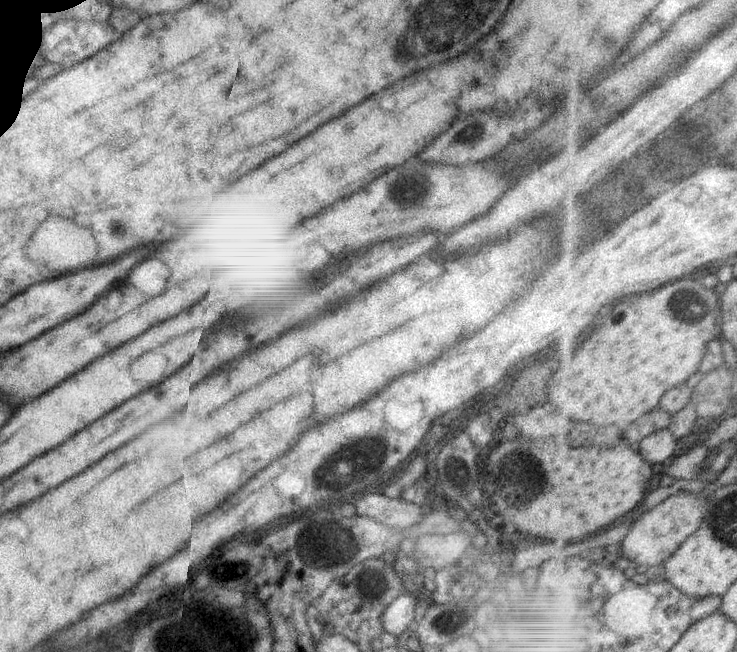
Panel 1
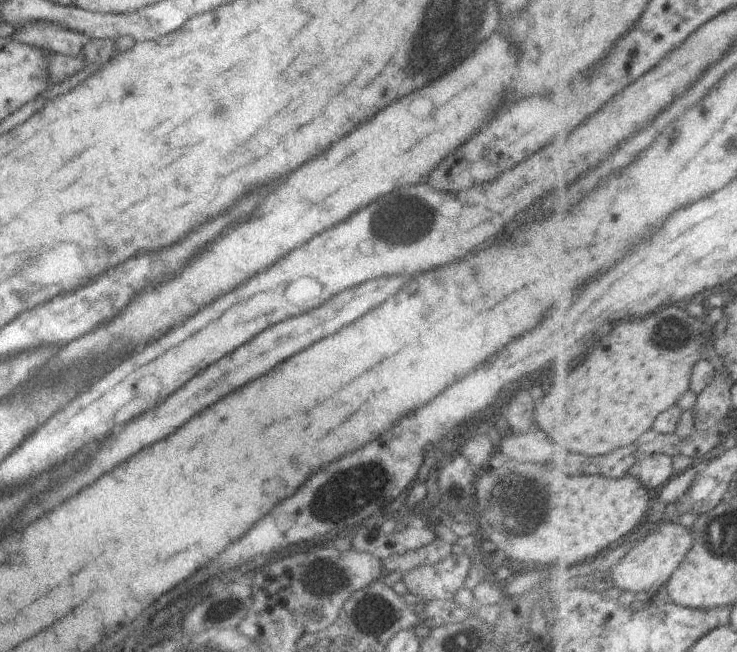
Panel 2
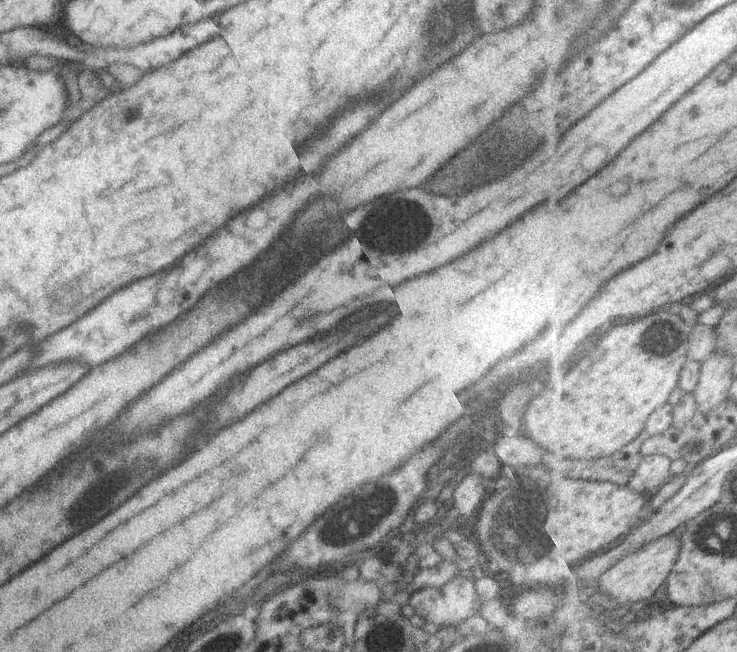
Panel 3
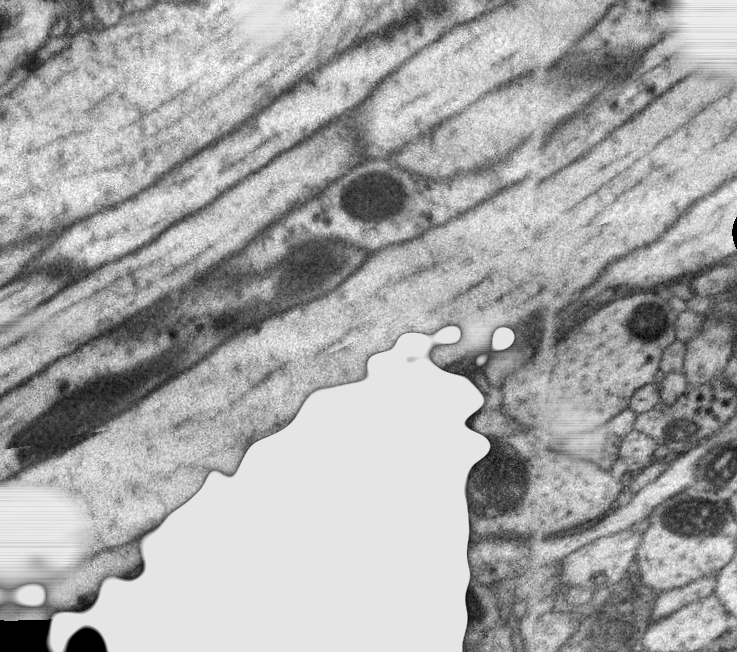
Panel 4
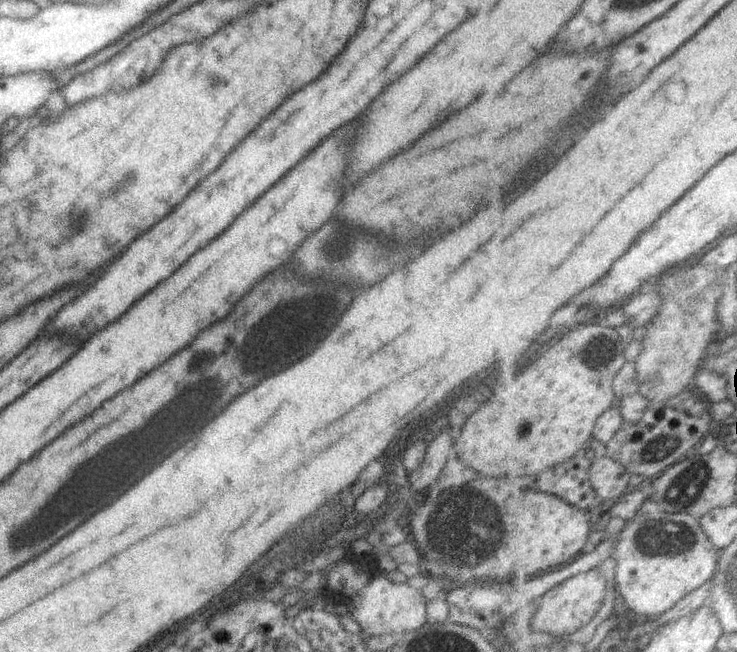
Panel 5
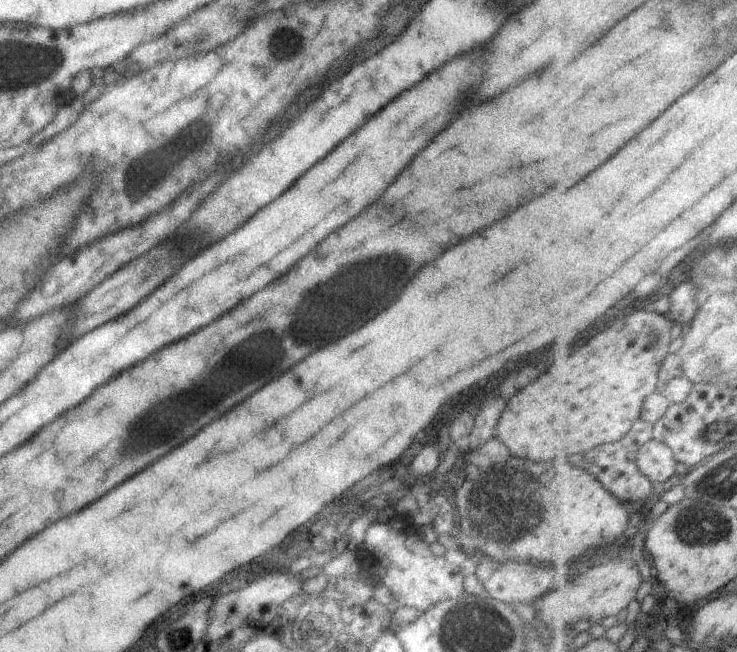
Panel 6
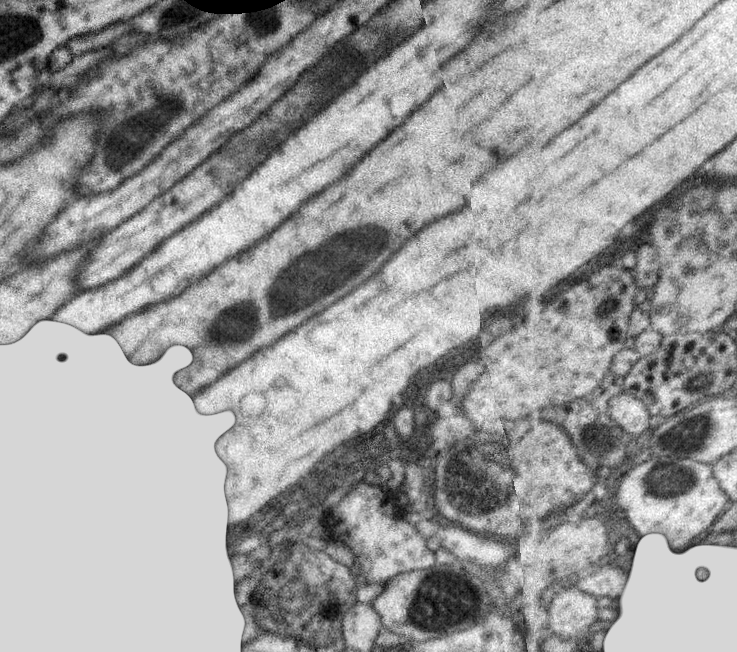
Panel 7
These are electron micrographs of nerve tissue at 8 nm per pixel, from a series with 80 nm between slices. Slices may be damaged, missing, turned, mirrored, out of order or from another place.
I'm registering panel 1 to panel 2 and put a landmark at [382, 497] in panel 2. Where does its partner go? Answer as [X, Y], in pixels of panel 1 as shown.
[383, 464]

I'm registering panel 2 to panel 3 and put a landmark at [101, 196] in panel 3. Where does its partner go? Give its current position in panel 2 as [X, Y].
[97, 164]

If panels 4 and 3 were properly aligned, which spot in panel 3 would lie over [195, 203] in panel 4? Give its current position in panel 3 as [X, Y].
[229, 263]

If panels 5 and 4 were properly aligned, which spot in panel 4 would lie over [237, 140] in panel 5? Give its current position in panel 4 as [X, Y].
[286, 77]

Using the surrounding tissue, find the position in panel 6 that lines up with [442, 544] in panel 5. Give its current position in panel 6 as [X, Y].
[485, 518]

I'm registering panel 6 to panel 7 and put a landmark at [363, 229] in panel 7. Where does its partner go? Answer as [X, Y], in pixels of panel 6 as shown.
[386, 258]

